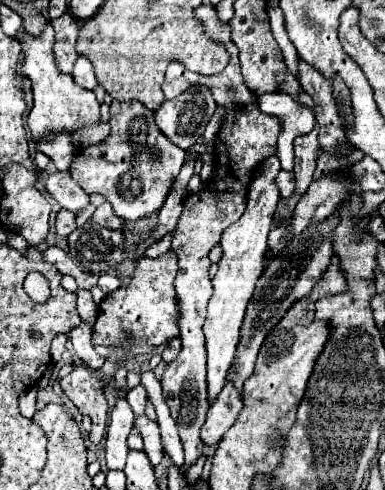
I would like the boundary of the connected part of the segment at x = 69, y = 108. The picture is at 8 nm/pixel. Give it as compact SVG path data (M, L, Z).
M47 26L43 36L35 38L27 32L19 34L19 42L23 46L23 74L33 82L33 110L27 118L27 128L31 130L31 138L43 140L53 132L77 132L85 126L99 124L99 104L91 90L85 90L75 84L69 74L63 74L55 66L53 58L53 28Z

